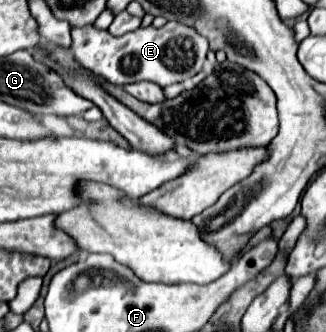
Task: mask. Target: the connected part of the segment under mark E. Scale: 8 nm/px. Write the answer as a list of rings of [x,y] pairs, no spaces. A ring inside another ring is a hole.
[[[166,22],[162,28],[138,28],[118,38],[110,36],[108,30],[96,30],[90,26],[72,30],[70,50],[84,68],[90,68],[90,72],[114,86],[148,80],[164,88],[176,82],[184,82],[202,70],[208,54],[208,40],[194,32],[194,28],[186,28],[184,24],[174,22]]]

